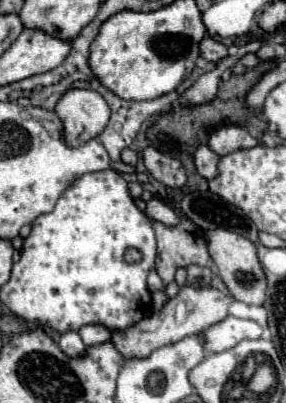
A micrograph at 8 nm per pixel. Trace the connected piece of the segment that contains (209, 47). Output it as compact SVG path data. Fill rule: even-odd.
M203 37L203 41L201 41L201 55L207 59L207 61L221 61L223 57L227 57L227 47L223 45L223 43L219 43L219 41L215 41L213 37Z

